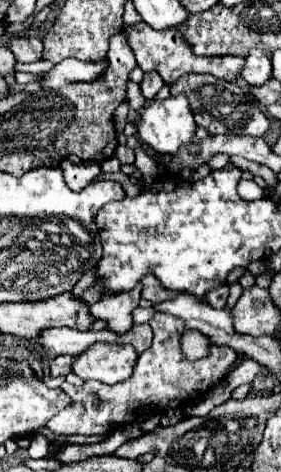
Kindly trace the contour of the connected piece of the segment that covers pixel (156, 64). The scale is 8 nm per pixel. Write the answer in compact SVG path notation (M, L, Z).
M136 23L134 27L126 27L126 33L128 33L128 43L136 55L138 67L144 73L156 71L168 87L172 87L176 83L176 79L186 73L210 73L210 75L224 79L224 81L238 81L240 79L240 67L244 67L244 59L234 57L234 55L198 57L192 53L190 43L184 39L184 35L180 35L178 29L156 31L152 27L148 27L146 23Z

